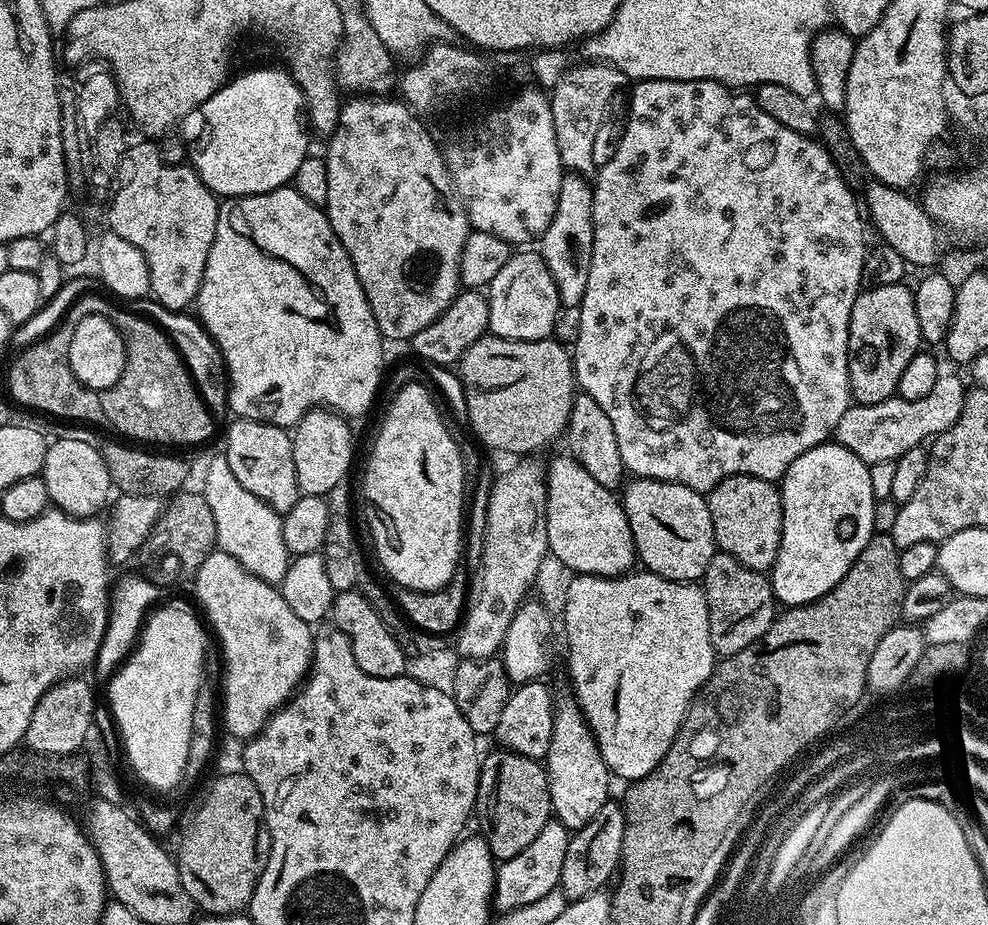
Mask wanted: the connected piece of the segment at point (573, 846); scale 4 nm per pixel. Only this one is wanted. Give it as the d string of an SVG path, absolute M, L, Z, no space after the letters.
M609 802L586 822L586 826L575 829L568 837L566 846L566 862L562 862L562 874L558 885L569 901L581 900L591 892L601 891L608 879L617 875L622 854L622 838L624 837L624 805L620 802Z

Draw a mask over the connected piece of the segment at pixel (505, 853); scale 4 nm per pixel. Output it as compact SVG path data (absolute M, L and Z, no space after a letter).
M495 750L483 757L480 765L480 781L476 795L475 819L480 819L479 830L487 840L490 851L497 861L503 862L514 858L514 854L522 854L538 834L542 834L542 826L546 826L552 815L552 795L548 785L548 770L541 761L531 760L517 752Z

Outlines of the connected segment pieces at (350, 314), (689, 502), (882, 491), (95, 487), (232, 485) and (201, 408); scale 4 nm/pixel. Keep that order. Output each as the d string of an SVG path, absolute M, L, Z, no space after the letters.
M294 186L275 188L253 196L234 196L220 204L218 226L214 234L214 242L210 246L210 254L206 258L206 270L202 278L202 286L194 301L194 312L200 323L212 336L219 352L219 359L224 362L228 371L229 384L226 384L227 407L231 415L246 420L261 420L279 428L293 429L297 422L313 408L327 408L339 412L345 418L360 416L372 403L382 388L382 377L385 375L384 347L386 341L380 335L374 322L374 314L366 302L366 294L362 290L362 282L358 282L358 274L354 270L354 262L350 262L350 254L338 242L338 234L328 221L328 215L318 204L306 202L302 194Z
M646 476L629 479L627 486L628 489L622 492L622 503L630 522L630 534L634 538L639 563L647 571L667 580L699 581L706 566L710 566L710 558L718 550L714 538L714 522L710 518L710 506L705 493L690 490L690 486L682 486L678 482L651 480Z
M941 374L938 382L934 382L934 390L930 390L926 398L904 400L894 395L877 404L853 403L838 422L834 433L835 443L846 446L850 454L858 454L862 462L871 466L870 486L874 486L876 499L887 500L892 495L890 486L894 482L893 462L906 454L906 450L919 448L954 426L954 422L958 422L958 414L962 414L965 395L966 387L958 377Z
M75 434L64 436L61 440L53 439L49 443L42 475L46 482L49 501L59 511L66 512L70 516L95 517L103 508L105 511L113 495L111 492L114 492L110 470L106 470L106 462L96 449L95 443L91 439L81 442Z
M222 454L208 464L204 472L202 491L206 502L210 502L210 511L214 513L216 543L219 551L230 554L250 574L265 580L267 584L279 585L286 574L290 553L282 538L282 516L266 502L254 498L234 474Z
M124 306L120 307L120 324L116 328L124 339L126 367L114 386L99 393L107 423L116 427L121 437L148 446L206 443L214 428L212 413L167 332Z

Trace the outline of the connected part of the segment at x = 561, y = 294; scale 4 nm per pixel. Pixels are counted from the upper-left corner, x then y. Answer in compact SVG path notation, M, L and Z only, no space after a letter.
M565 171L562 186L558 186L558 206L554 210L554 218L538 241L540 257L550 270L550 278L554 278L554 286L558 286L558 298L565 309L579 309L586 281L590 278L590 258L594 246L592 189L589 177Z

